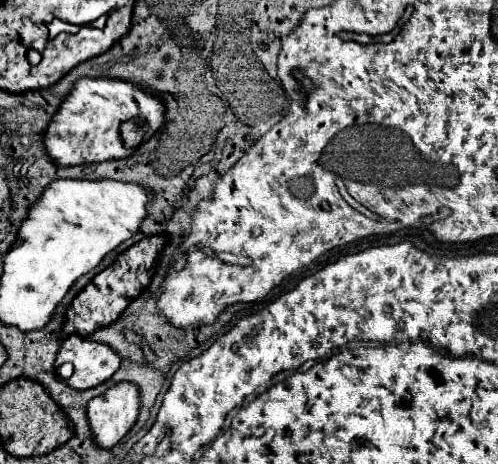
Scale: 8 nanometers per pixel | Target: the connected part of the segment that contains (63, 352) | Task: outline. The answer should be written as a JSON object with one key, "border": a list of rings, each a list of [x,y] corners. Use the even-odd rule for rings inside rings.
{"border":[[[68,335],[60,345],[56,365],[66,361],[74,363],[74,373],[66,383],[74,389],[88,389],[110,379],[118,371],[122,357],[106,343]]]}

